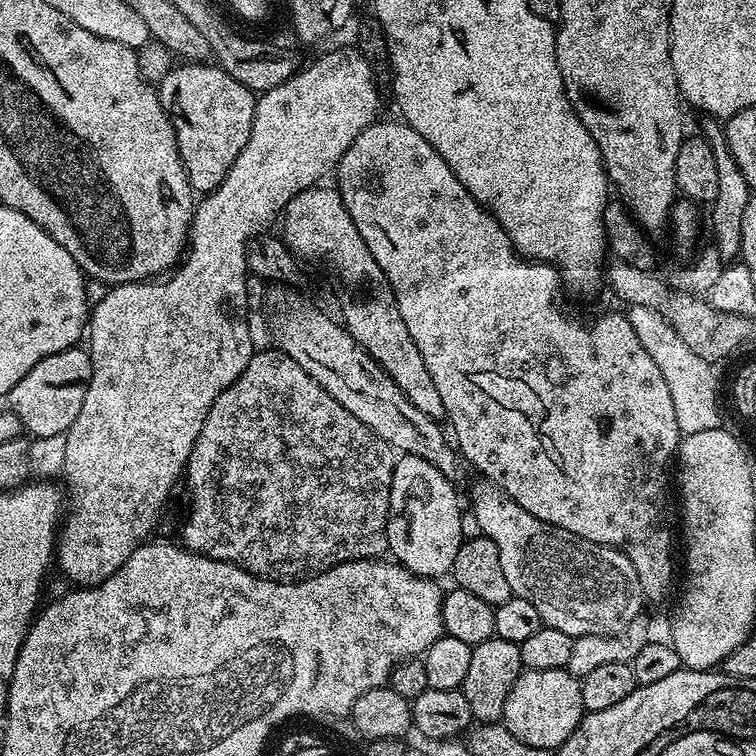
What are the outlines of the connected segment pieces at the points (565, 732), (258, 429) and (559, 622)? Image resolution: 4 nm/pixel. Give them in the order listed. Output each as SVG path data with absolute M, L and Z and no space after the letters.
M567 668L524 670L504 700L502 723L514 738L526 742L526 746L555 750L570 738L570 734L574 734L585 714L580 681Z
M269 346L265 352L253 351L246 370L230 387L224 388L222 394L210 406L210 414L206 414L206 422L202 426L202 434L198 434L194 450L188 459L186 481L188 480L188 517L184 520L183 547L200 556L221 560L227 564L236 564L245 568L255 576L269 578L300 578L317 570L330 568L347 560L375 560L388 552L386 538L386 522L388 521L388 503L390 502L390 482L394 474L397 457L393 449L382 442L350 410L338 406L314 378L285 356L279 348Z
M480 482L473 490L470 513L477 519L481 533L498 546L498 559L502 561L502 571L506 574L506 582L510 582L513 596L526 598L526 602L538 610L547 627L562 630L562 634L573 638L618 636L641 615L646 597L640 588L638 573L630 558L616 548L578 538L578 534L570 534L570 530L562 530L558 526L550 526L550 522L542 522L542 518L534 518L534 514L522 510L522 506L518 506L518 502L511 500L503 490L487 482Z

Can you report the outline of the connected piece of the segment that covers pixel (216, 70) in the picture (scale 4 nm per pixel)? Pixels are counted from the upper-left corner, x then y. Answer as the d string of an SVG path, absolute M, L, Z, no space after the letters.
M184 62L173 67L160 80L158 95L176 135L188 185L196 194L212 192L224 181L250 138L257 97L212 62Z

